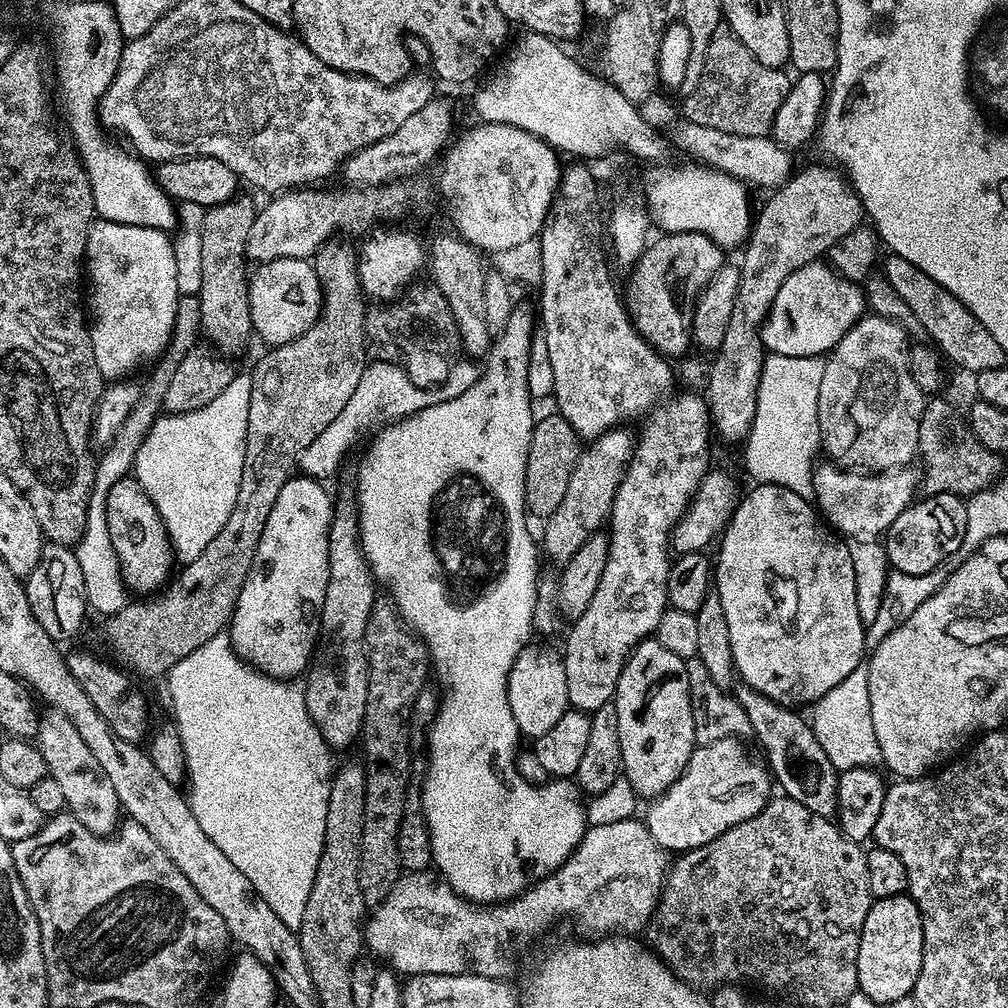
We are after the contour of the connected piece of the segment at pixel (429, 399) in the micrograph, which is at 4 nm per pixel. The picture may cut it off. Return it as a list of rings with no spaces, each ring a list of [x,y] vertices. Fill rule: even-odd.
[[[382,360],[369,361],[359,379],[358,389],[350,396],[342,411],[318,434],[310,446],[306,448],[297,460],[299,471],[309,479],[321,482],[335,474],[339,468],[344,454],[353,446],[359,438],[362,424],[368,423],[376,410],[390,416],[388,418],[401,418],[411,416],[414,413],[432,405],[436,401],[433,387],[419,386],[410,378],[403,365]]]

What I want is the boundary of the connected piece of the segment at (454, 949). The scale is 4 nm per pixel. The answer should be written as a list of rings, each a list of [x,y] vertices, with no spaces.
[[[636,819],[606,822],[606,826],[591,825],[580,839],[580,845],[557,872],[537,880],[519,896],[491,906],[481,906],[464,899],[435,871],[401,875],[363,921],[363,943],[367,951],[369,948],[397,973],[405,972],[403,975],[408,978],[424,974],[468,973],[508,978],[512,972],[512,940],[528,940],[531,936],[542,935],[559,916],[573,916],[586,931],[596,932],[592,934],[635,933],[635,928],[643,929],[652,919],[670,867],[669,853],[654,842],[647,823],[643,819]]]

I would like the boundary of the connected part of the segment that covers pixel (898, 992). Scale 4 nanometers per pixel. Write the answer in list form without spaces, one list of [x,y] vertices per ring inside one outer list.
[[[911,896],[873,899],[872,909],[862,922],[862,938],[858,942],[859,991],[878,1006],[886,1006],[909,995],[918,982],[924,961],[924,927],[920,911]]]

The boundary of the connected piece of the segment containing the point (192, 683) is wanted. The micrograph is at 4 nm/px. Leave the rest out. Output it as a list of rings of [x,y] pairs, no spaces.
[[[219,639],[206,642],[198,650],[194,650],[186,658],[179,660],[166,676],[168,692],[172,695],[172,712],[176,715],[174,723],[180,733],[181,744],[185,752],[186,799],[189,806],[192,807],[194,818],[198,818],[198,826],[202,826],[202,830],[212,839],[214,846],[218,846],[218,850],[222,850],[222,854],[226,854],[226,858],[230,858],[230,862],[234,862],[234,866],[238,866],[238,870],[242,870],[242,874],[246,874],[246,878],[254,886],[257,894],[267,902],[270,910],[274,910],[274,914],[278,914],[278,918],[286,927],[296,930],[299,929],[302,922],[302,914],[306,914],[306,902],[310,898],[310,890],[314,886],[314,878],[324,845],[326,802],[330,798],[330,786],[332,785],[330,777],[334,772],[333,753],[308,713],[304,690],[299,683],[296,685],[296,682],[267,678],[257,668],[253,668],[251,664],[241,660],[236,655],[231,643],[220,643]]]

